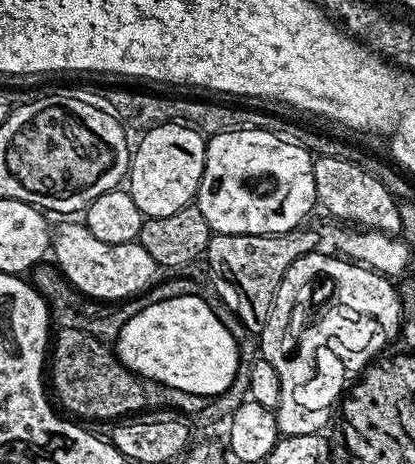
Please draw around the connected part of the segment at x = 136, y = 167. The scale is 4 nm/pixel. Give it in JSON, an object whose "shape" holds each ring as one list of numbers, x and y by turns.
{"shape":[[158,125,142,134,134,146,129,170,129,192,144,218,173,215,198,198,201,175,205,171,207,141,204,134,189,127]]}

